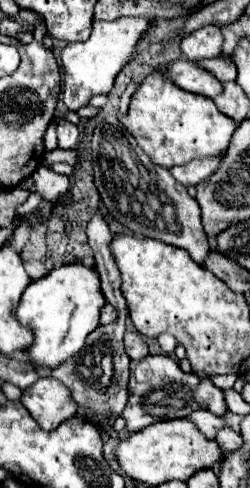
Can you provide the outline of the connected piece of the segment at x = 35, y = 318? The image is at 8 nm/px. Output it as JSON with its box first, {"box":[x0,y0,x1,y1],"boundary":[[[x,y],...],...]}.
{"box":[16,262,106,368],"boundary":[[[80,262],[66,264],[50,270],[48,276],[32,282],[22,294],[16,318],[34,330],[34,344],[26,350],[34,366],[56,368],[70,356],[82,350],[86,336],[98,328],[100,308],[106,298],[100,290],[100,276],[96,268],[88,268]]]}

